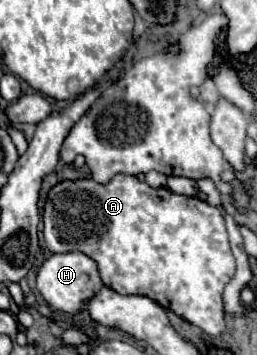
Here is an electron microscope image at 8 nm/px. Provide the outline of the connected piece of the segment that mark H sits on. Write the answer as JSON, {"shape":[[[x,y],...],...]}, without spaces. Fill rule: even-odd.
{"shape":[[[79,251],[51,255],[39,267],[39,273],[37,273],[37,291],[43,295],[43,299],[51,307],[55,307],[59,311],[67,311],[67,313],[81,311],[83,301],[93,297],[101,287],[103,287],[103,281],[99,279],[95,261],[91,257],[87,257],[85,253],[79,253]]]}

